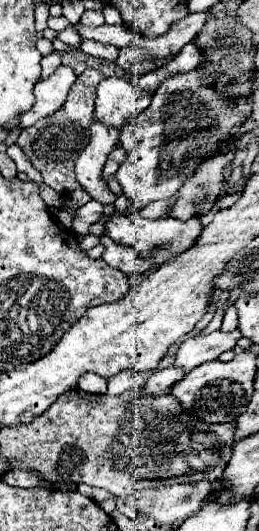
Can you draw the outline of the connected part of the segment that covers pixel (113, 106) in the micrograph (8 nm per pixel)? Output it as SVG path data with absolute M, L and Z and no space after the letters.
M104 78L96 88L96 116L108 126L122 128L150 104L150 92L140 90L126 78Z

